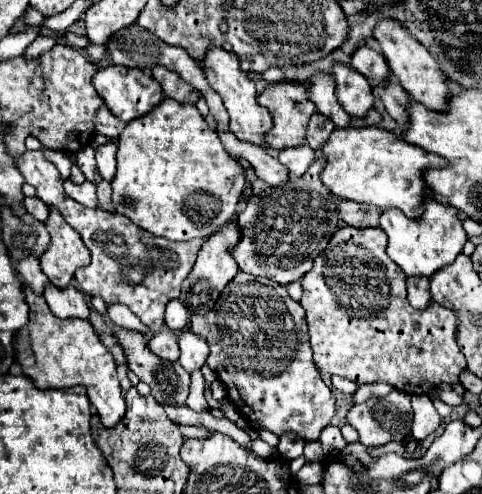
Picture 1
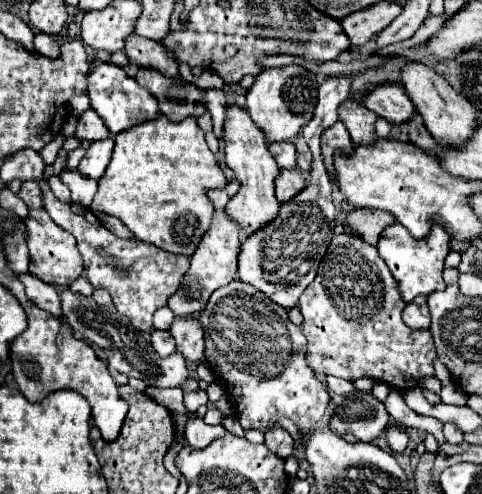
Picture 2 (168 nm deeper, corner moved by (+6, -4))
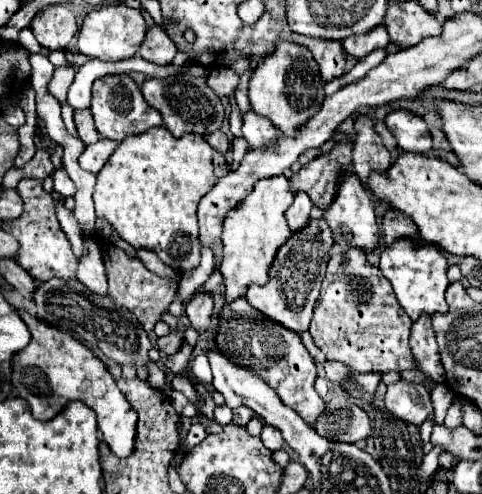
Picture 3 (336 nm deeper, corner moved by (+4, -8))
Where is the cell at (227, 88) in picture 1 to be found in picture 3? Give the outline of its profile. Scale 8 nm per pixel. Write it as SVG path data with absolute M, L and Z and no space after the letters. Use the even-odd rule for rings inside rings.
M280 174L274 178L258 180L254 190L224 218L222 230L222 244L224 244L224 258L220 264L220 272L224 276L224 300L230 304L232 300L246 296L246 288L250 284L266 284L270 278L270 264L278 248L292 236L284 212L292 204L294 196L288 188L288 180Z

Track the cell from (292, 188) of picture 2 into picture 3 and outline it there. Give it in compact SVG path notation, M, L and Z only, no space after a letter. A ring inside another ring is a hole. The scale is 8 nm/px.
M298 192L294 196L292 206L286 210L286 220L288 220L288 226L292 232L306 228L306 224L310 222L310 210L312 210L310 198L306 198L304 192Z

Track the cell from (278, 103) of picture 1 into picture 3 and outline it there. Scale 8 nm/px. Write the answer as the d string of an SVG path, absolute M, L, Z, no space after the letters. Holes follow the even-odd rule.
M276 40L276 48L252 72L248 96L256 114L270 118L280 132L294 136L296 128L310 120L310 116L314 116L314 112L318 112L322 106L324 82L320 78L316 60L306 46L292 40Z

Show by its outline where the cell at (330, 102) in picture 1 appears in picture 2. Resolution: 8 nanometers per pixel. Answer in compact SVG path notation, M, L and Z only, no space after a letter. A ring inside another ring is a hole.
M338 120L336 124L332 124L330 128L326 128L322 132L322 156L324 156L326 168L328 168L330 174L334 174L332 154L336 150L342 150L344 154L350 154L352 152L352 140L350 140L350 134L348 134L346 126L342 124L342 120Z

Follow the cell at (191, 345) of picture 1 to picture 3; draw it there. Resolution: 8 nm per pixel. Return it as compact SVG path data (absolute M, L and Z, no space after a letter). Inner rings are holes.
M198 292L186 304L186 316L190 324L198 330L198 334L204 334L208 330L212 312L214 312L214 300L208 292Z

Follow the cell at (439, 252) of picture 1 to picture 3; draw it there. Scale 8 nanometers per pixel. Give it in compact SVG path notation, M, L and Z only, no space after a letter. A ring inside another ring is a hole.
M396 240L394 244L386 246L380 254L380 272L390 280L400 306L414 322L422 314L434 316L434 314L448 312L448 306L444 300L444 292L448 288L446 270L448 270L446 258L432 244L414 244L410 240Z

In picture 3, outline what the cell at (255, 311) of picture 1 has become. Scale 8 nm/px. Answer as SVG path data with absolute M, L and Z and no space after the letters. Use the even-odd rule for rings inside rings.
M246 298L234 300L222 308L216 342L232 362L258 374L270 388L274 388L280 400L296 410L306 424L314 424L314 420L324 412L326 404L314 390L316 366L300 336L280 324L266 320L246 302Z

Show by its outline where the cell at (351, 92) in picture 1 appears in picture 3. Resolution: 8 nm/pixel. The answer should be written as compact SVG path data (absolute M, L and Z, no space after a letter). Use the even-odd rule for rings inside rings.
M360 116L356 120L356 142L354 142L352 168L356 176L360 178L360 182L364 184L364 188L368 188L366 182L368 182L370 172L374 170L384 172L390 168L390 164L392 164L390 152L386 150L380 136L376 134L370 116Z

